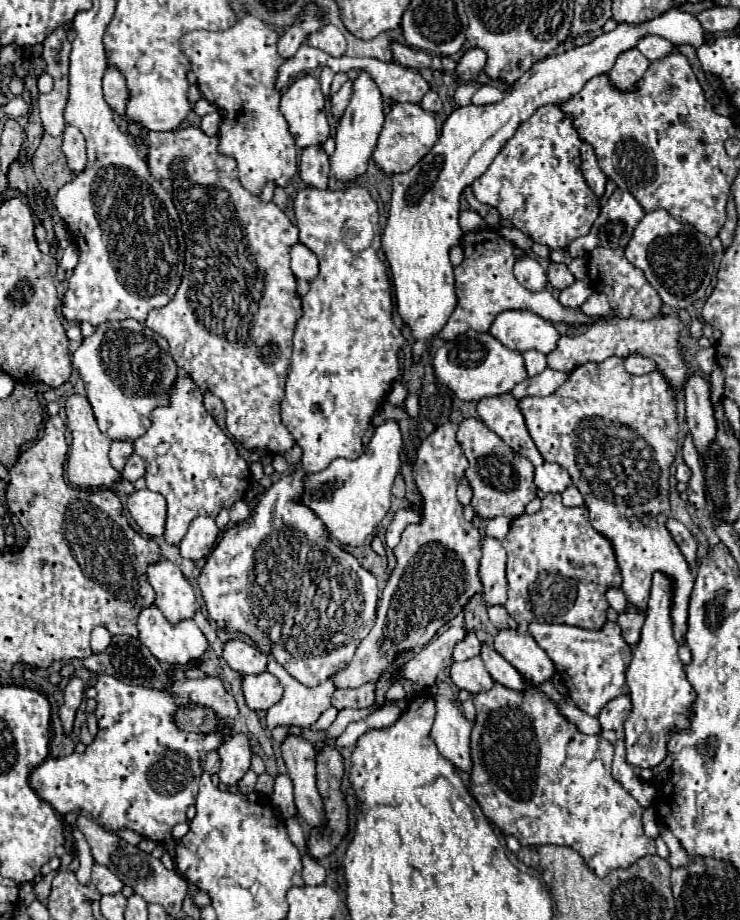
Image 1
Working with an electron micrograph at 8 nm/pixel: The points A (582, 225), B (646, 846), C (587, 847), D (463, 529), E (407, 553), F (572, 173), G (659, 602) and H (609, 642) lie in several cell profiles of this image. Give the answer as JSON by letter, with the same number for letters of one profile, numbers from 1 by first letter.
{"A":1,"B":2,"C":2,"D":3,"E":3,"F":1,"G":4,"H":5}

